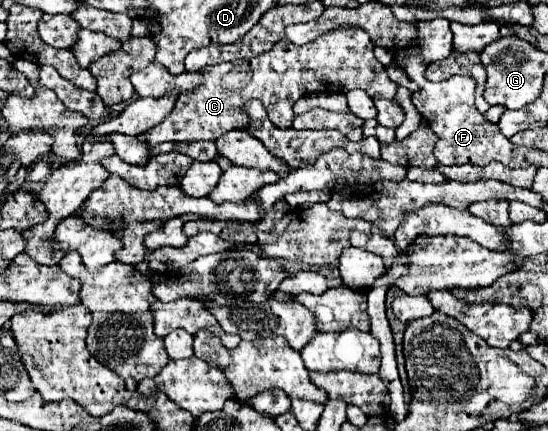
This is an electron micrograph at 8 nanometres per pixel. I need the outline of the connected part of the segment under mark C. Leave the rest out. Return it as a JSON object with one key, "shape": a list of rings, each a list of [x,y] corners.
{"shape":[[[339,27],[301,47],[281,39],[271,51],[257,55],[251,61],[239,59],[219,63],[203,69],[201,75],[203,85],[191,93],[179,95],[173,111],[157,127],[145,133],[151,147],[163,141],[215,141],[231,129],[247,129],[249,119],[247,113],[243,113],[243,105],[251,99],[263,103],[275,127],[287,129],[295,119],[293,103],[307,93],[363,89],[373,99],[393,99],[397,93],[397,85],[387,77],[385,67],[373,55],[369,35],[363,29],[353,27]]]}

